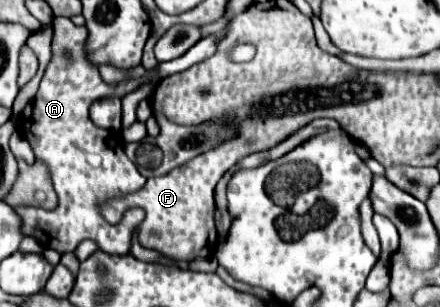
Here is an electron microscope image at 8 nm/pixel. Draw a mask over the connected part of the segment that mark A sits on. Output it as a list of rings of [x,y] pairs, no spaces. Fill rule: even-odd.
[[[54,18],[54,40],[52,40],[52,62],[40,82],[40,90],[34,100],[24,108],[18,130],[30,142],[36,158],[46,164],[52,176],[54,190],[58,194],[58,206],[52,212],[24,212],[16,208],[22,218],[22,232],[36,238],[44,248],[52,248],[60,254],[74,252],[82,240],[92,240],[104,252],[128,254],[132,246],[132,234],[144,212],[140,208],[128,210],[120,224],[108,224],[100,212],[100,204],[112,198],[128,196],[138,192],[146,178],[136,170],[124,152],[120,136],[102,130],[92,124],[88,110],[98,98],[123,98],[142,84],[156,84],[160,80],[156,68],[146,70],[142,78],[128,78],[114,84],[102,80],[98,68],[86,56],[88,30],[76,26],[70,18]],[[70,52],[70,58],[66,58]]]

